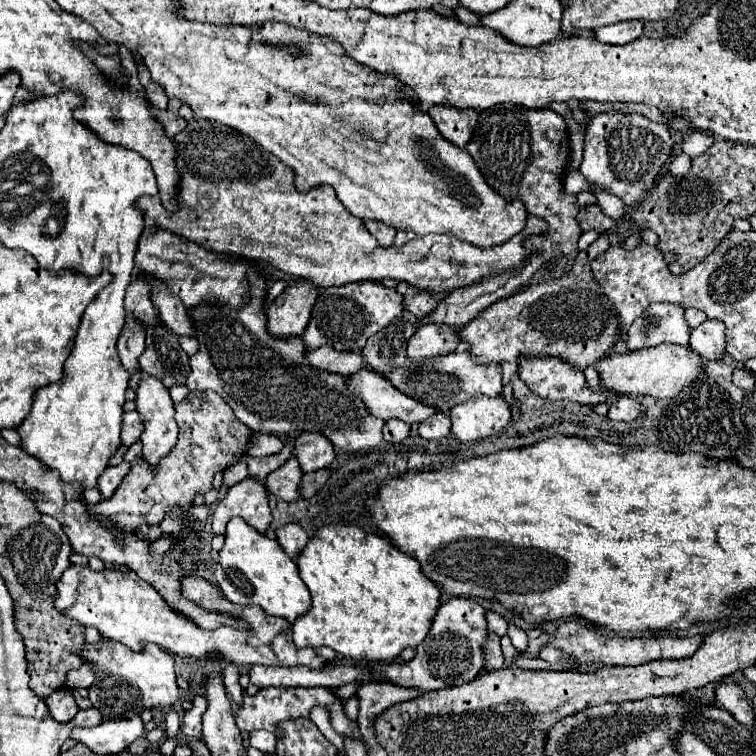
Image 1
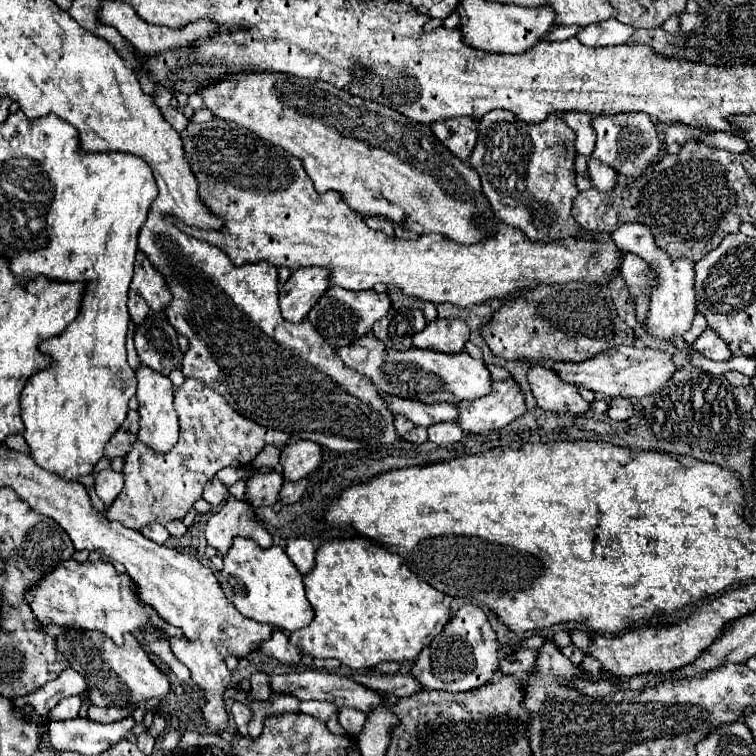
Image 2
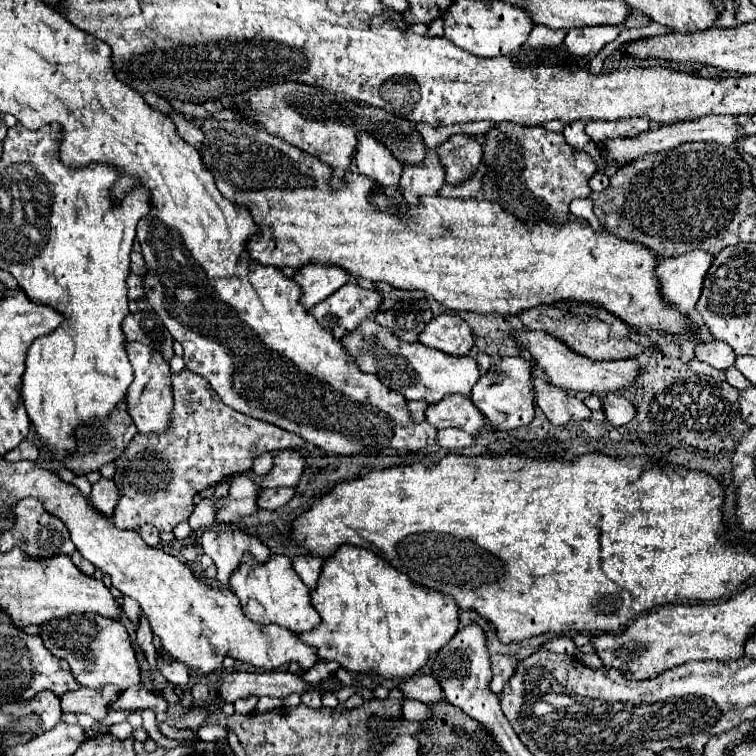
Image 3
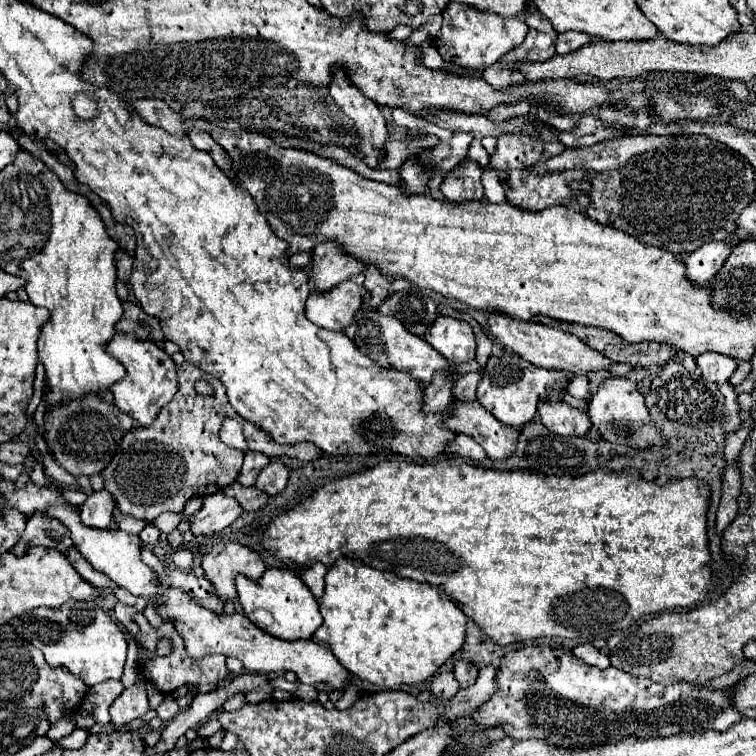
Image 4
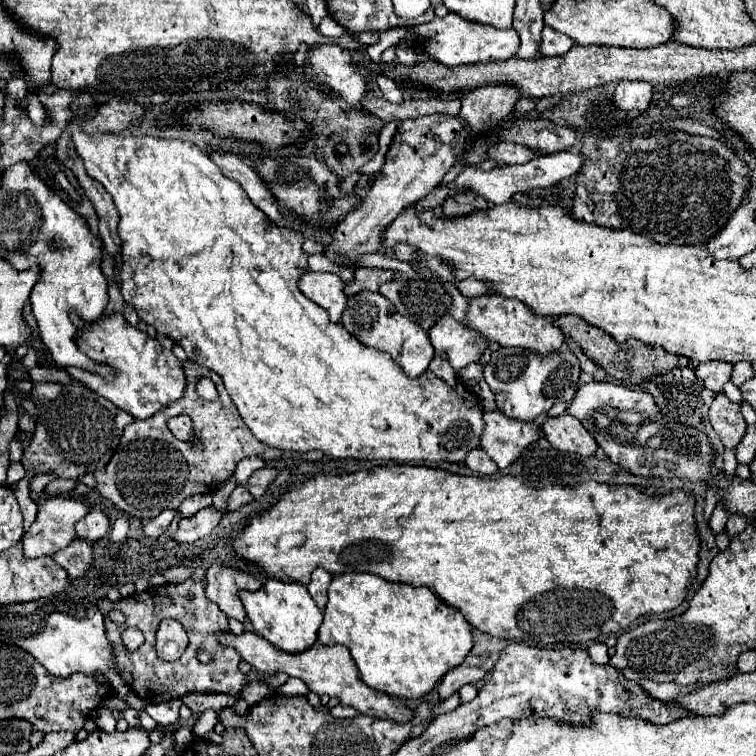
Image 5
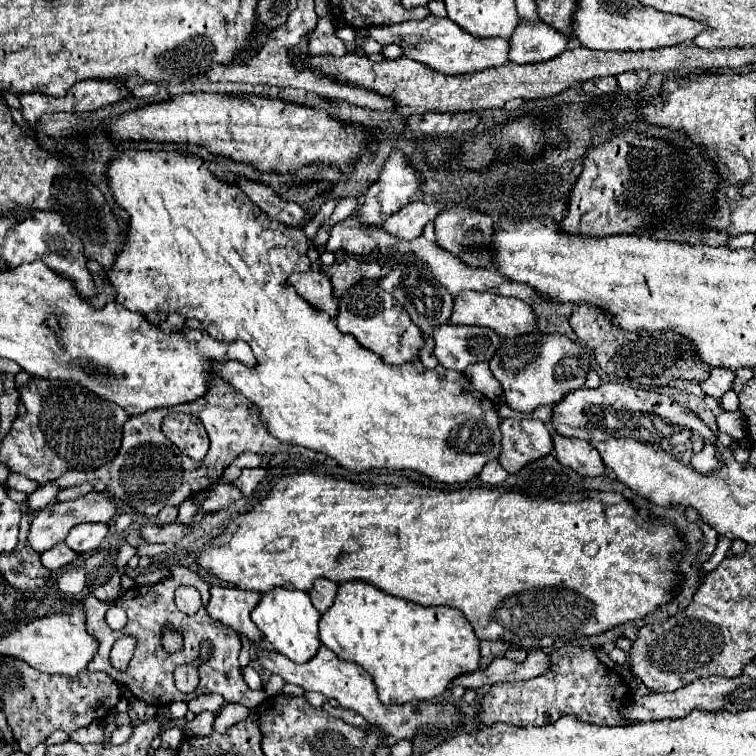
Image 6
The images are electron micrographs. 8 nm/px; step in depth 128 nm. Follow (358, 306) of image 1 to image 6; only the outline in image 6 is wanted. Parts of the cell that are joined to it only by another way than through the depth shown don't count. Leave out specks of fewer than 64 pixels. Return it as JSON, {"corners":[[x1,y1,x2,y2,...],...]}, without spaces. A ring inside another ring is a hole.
{"corners":[[296,272,288,276,288,286,292,286,312,308,326,312,332,320,336,318,336,302,332,296,332,284,322,272]]}

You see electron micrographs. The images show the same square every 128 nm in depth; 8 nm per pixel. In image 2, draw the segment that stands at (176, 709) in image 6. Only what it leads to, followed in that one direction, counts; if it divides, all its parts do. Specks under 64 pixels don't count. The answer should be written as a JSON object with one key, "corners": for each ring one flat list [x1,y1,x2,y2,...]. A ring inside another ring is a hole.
{"corners":[[130,704,130,706,118,706,118,708,100,708,100,706,90,706,88,708,88,716,90,720,96,720,96,722,116,722,120,718,126,718,130,716,130,712,136,708,136,704]]}

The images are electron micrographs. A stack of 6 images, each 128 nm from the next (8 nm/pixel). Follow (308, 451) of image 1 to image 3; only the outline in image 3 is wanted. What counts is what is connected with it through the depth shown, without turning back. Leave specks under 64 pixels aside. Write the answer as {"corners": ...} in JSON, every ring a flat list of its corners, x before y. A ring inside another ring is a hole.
{"corners":[[278,452,266,476,252,476,260,488,294,488,304,472,304,458,298,452]]}

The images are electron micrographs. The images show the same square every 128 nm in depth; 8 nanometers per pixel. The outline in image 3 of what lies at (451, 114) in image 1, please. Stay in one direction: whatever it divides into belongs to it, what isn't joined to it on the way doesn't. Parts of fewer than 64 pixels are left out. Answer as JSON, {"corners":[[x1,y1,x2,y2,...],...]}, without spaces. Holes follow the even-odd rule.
{"corners":[[454,134,438,148,438,154,446,168,446,184,458,186,478,170,482,160,482,146,472,136]]}

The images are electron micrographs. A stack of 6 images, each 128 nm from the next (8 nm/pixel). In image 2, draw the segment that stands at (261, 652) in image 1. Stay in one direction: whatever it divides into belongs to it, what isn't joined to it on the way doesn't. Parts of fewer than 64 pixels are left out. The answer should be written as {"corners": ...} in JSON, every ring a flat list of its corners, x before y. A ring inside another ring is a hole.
{"corners":[[64,560,58,564,52,572,48,572,40,582,34,584,32,590,24,594,24,600,32,608,34,618,40,624,56,624,56,626,72,626,78,624,88,630,100,630,106,636,110,636,116,644,124,642,126,632,134,630,144,630,144,626,156,628,164,636,180,636,176,628,162,624,162,620,152,614,152,608,142,606,134,592,132,592,132,582,128,576,120,574,114,570,110,562,86,562,78,564,76,560],[274,630,272,638,266,640,264,646,260,646,260,652,268,654,280,662,286,662,286,664,298,664,302,658,300,650,288,642,288,638,282,630]]}

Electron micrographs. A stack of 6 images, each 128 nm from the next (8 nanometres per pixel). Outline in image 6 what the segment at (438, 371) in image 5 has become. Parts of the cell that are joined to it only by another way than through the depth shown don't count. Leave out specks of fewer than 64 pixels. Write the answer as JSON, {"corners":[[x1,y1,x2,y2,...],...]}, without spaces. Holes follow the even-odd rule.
{"corners":[[426,336,426,338,424,338,424,346,422,346,422,350,418,352,418,358,420,358,422,364,426,364,428,368,438,366,438,360,436,360,436,356,434,356,434,352,432,352,432,336]]}

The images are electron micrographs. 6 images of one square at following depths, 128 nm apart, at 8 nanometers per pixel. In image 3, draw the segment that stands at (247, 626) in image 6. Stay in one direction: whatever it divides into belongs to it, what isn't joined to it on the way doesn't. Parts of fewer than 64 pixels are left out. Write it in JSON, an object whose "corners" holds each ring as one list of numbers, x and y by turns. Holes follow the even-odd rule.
{"corners":[[206,530,200,538,200,548,206,556,212,558,216,566,216,582,220,586,228,586,232,572,240,566,244,554,252,554,260,564,270,558,270,550,250,534,244,532,216,532]]}

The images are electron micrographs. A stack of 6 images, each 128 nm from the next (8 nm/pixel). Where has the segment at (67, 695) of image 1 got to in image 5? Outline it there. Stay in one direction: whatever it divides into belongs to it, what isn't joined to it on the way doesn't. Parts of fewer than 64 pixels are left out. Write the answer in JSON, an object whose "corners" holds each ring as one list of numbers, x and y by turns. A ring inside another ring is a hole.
{"corners":[[100,708,98,716,94,720,96,720,96,724,98,724,98,728,102,732,112,732,116,728,116,718,114,718,114,714,108,708]]}

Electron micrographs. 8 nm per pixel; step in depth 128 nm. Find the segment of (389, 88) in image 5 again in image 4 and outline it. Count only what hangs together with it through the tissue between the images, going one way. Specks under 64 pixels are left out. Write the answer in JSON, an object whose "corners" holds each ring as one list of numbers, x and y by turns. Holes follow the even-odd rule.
{"corners":[[395,108,392,111,392,116,395,123,399,126,408,129,422,130,425,134,434,134,440,140,449,140,452,138,452,132,446,129,438,128,435,124,432,124,420,116,408,113,401,108]]}

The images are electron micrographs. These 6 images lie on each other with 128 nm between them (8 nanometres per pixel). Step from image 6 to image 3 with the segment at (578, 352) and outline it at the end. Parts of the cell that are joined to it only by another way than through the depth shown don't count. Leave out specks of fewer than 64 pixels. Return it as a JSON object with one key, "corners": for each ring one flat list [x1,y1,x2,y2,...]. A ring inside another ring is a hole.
{"corners":[[498,358,492,368,480,376,476,386,472,388,472,402,476,408,488,416,488,428,494,430,512,430,520,426,528,426,534,420,534,386,532,372,536,364,524,358]]}

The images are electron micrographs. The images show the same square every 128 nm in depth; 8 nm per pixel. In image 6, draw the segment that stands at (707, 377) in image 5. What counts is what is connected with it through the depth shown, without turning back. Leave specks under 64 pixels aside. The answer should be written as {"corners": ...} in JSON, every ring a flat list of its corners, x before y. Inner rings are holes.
{"corners":[[712,368,710,378,700,386,708,396,712,396,714,400,720,400,722,394,726,394,732,388,732,380,734,380,732,370,728,370,728,368]]}

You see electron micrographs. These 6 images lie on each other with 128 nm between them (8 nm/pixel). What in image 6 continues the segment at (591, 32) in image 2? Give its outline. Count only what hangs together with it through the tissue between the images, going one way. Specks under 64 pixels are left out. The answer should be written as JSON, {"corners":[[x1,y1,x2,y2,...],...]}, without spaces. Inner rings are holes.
{"corners":[[520,20,510,38,508,60,514,64,544,62,568,48,568,38,540,20]]}

